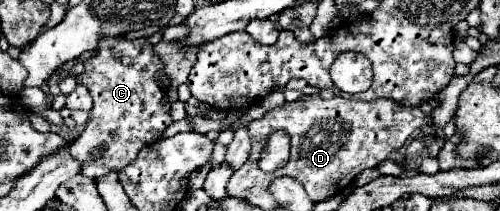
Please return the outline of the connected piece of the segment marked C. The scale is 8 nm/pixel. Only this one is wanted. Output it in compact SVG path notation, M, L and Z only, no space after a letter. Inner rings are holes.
M115 35L99 39L95 55L85 61L85 71L75 77L93 97L85 131L71 143L71 157L81 161L81 175L97 179L111 171L121 171L173 123L169 97L157 83L157 75L163 69L165 65L147 37L127 39L125 35ZM93 151L99 151L99 155L91 157Z

